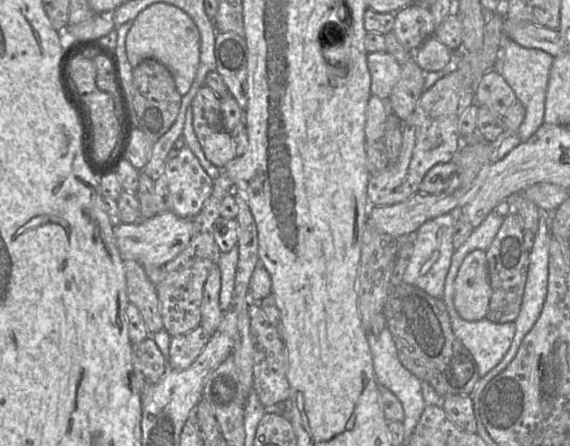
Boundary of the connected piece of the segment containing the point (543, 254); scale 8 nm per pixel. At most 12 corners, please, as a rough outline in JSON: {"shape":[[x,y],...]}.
{"shape":[[541,209],[515,335],[502,360],[480,377],[478,398],[507,367],[538,320],[548,290],[551,213]]}

